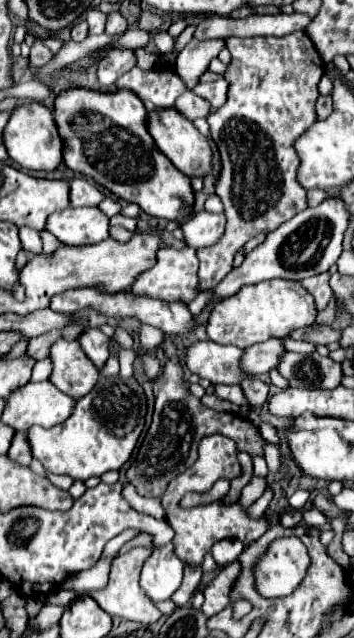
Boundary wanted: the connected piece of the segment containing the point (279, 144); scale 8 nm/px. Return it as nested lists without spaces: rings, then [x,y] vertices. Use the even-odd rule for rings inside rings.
[[[297,31],[285,37],[231,37],[227,41],[227,49],[231,53],[231,63],[225,71],[225,81],[229,83],[227,103],[213,111],[207,121],[211,127],[211,137],[217,143],[221,153],[223,171],[217,181],[217,195],[225,205],[227,229],[219,243],[209,249],[199,249],[197,257],[201,261],[199,267],[199,289],[215,287],[229,271],[235,253],[259,233],[271,233],[287,219],[295,217],[299,211],[307,209],[305,189],[295,179],[295,171],[299,165],[299,157],[295,153],[293,141],[317,119],[315,115],[315,99],[319,97],[317,83],[325,73],[325,65],[307,37],[305,31]]]

